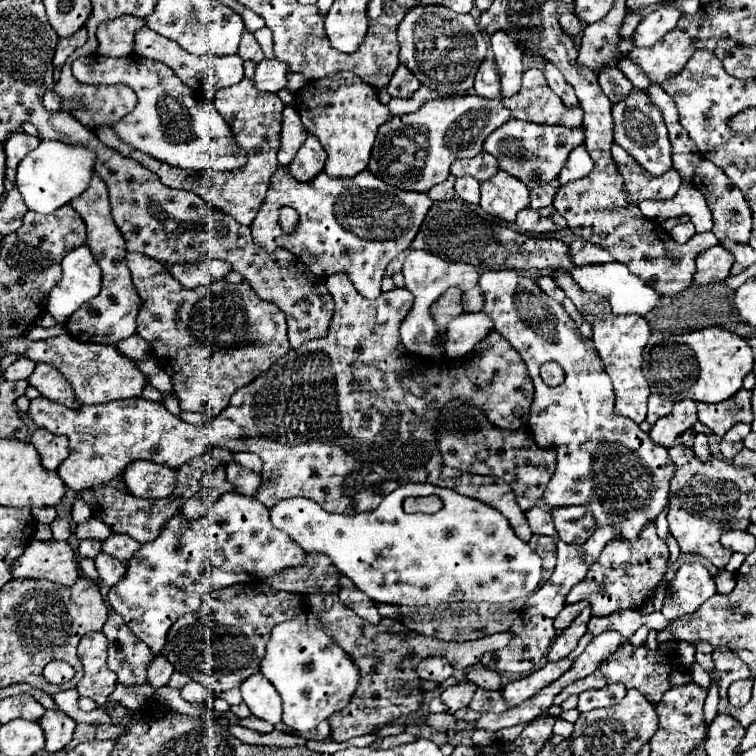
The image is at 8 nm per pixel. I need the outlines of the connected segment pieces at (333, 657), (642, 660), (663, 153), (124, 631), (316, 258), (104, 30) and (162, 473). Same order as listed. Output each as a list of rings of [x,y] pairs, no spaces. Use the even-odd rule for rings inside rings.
[[[308,610],[300,618],[272,628],[266,656],[260,662],[260,672],[282,696],[282,722],[296,732],[310,732],[320,720],[342,710],[350,702],[358,684],[358,668],[352,658],[320,630],[316,616]]]
[[[626,642],[624,646],[620,646],[614,654],[610,654],[602,666],[600,666],[600,672],[602,676],[608,680],[608,682],[622,682],[626,688],[636,688],[640,690],[646,700],[650,700],[652,704],[660,702],[662,700],[662,694],[666,690],[670,690],[672,686],[678,686],[678,684],[686,684],[692,680],[692,674],[688,670],[684,670],[682,666],[676,664],[676,658],[668,652],[662,652],[662,650],[654,650],[650,652],[646,646],[632,646],[630,642]]]
[[[632,90],[624,102],[612,106],[614,116],[614,142],[620,144],[642,168],[652,176],[660,176],[672,168],[672,146],[668,140],[668,130],[662,112],[650,102],[646,92]]]
[[[110,610],[104,624],[104,634],[108,638],[108,668],[116,672],[118,684],[122,686],[142,686],[148,684],[146,670],[156,658],[154,652],[148,652],[146,644],[138,640],[118,612]]]
[[[280,166],[270,180],[262,210],[250,228],[254,242],[264,250],[274,252],[286,248],[316,276],[328,278],[332,274],[346,274],[364,298],[378,298],[382,292],[380,280],[388,262],[410,248],[430,206],[432,200],[428,194],[392,188],[368,170],[352,178],[330,178],[320,172],[316,180],[298,182],[288,174],[286,166]],[[279,206],[290,206],[298,212],[300,220],[294,234],[279,233],[279,225],[275,225]],[[362,232],[388,232],[388,240],[372,240]]]
[[[118,16],[98,26],[98,52],[108,58],[126,58],[134,54],[134,32],[144,28],[146,20],[138,16]]]
[[[136,460],[126,466],[122,480],[130,494],[136,498],[164,498],[174,490],[176,470],[170,470],[162,464]]]

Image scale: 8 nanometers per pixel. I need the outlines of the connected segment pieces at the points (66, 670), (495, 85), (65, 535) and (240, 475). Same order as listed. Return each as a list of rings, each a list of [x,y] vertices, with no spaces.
[[[53,660],[46,664],[44,668],[44,678],[54,684],[63,684],[71,680],[75,675],[75,670],[62,660]]]
[[[484,60],[474,78],[474,92],[488,100],[502,100],[498,68],[492,60]]]
[[[57,517],[50,528],[56,541],[67,541],[72,534],[71,525],[68,519]]]
[[[232,462],[226,466],[226,480],[230,480],[230,484],[234,484],[234,492],[238,492],[246,498],[256,498],[254,492],[258,492],[260,474],[254,474],[254,472],[242,468],[240,464]]]

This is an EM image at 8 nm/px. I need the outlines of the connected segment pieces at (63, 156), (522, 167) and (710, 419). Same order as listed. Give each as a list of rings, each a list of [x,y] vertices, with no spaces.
[[[40,142],[40,146],[18,164],[16,174],[16,188],[20,190],[28,210],[50,214],[56,208],[68,204],[72,198],[80,196],[88,188],[94,158],[94,152],[84,146],[70,146],[64,142]]]
[[[512,118],[506,124],[502,124],[502,128],[498,128],[498,132],[490,136],[490,140],[486,140],[484,150],[498,160],[500,170],[516,176],[528,188],[536,188],[536,186],[544,186],[558,178],[560,170],[564,168],[568,160],[568,154],[576,146],[584,144],[584,138],[586,138],[584,134],[586,134],[584,126],[582,128],[562,128],[560,124],[546,126],[546,124],[530,124],[530,122]]]
[[[738,390],[730,400],[718,404],[696,404],[698,420],[714,434],[724,436],[738,422],[752,422],[752,390]]]

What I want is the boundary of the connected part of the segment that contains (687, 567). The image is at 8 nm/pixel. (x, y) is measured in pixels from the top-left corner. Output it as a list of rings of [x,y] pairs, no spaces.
[[[700,562],[682,564],[676,570],[674,580],[668,584],[662,614],[668,620],[690,614],[698,610],[714,592],[714,578]]]

